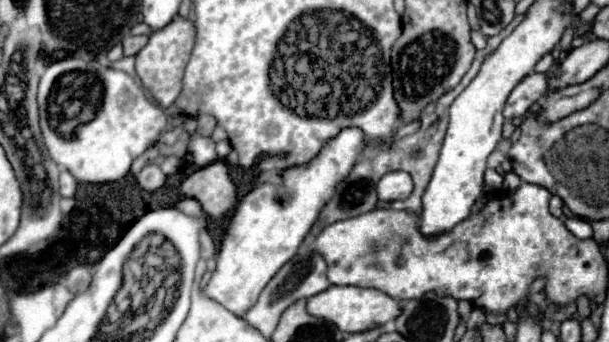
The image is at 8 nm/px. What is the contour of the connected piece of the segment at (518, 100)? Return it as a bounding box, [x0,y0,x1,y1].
[503,68,557,120]

